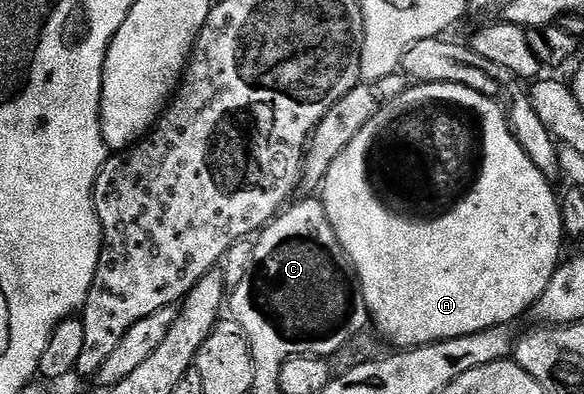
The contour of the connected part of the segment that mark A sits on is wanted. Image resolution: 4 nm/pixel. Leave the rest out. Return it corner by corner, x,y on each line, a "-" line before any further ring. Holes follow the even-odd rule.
444,81
415,83
400,97
387,102
378,113
375,113
373,119
369,119
369,123
365,123
365,127
357,131
353,143
349,143
349,147
345,147
345,151
341,151
341,155
337,155
337,159
329,167
327,178
323,180
321,186
321,200
329,215
329,223
333,223
333,231
341,247
345,247
357,271
367,311
373,325
376,325
374,328
378,336
383,339
388,337
395,347
432,345
434,341
457,339
461,335
473,335
477,331
485,331
498,325
510,326
511,321
517,320
522,313
530,314
535,308
537,299
541,299
545,287
549,287
555,270
561,264
559,252
563,249
563,241
565,242
559,210
561,201
557,193
555,197
547,181
550,181
548,174
541,172
517,143
514,133
511,132
511,126
507,124
507,118
503,116
503,111
497,102
491,101
485,95
464,85
450,85
-
370,157
379,157
375,169
379,172
379,181
383,185
371,185
371,177
367,174
367,160
-
462,161
467,161
467,169
471,173
463,173
-
407,165
415,172
415,177
419,181
427,177
423,165
431,165
431,181
435,185
395,185
399,177
406,175
-
450,165
452,175
460,176
459,185
439,185
443,181
443,169
449,168

